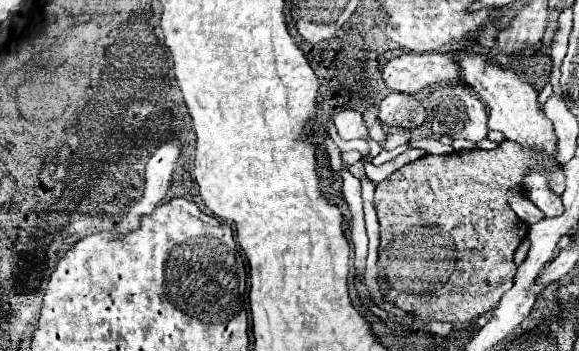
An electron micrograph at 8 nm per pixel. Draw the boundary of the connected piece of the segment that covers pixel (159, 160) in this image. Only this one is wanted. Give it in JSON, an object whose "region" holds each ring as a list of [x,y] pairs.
{"region":[[[177,140],[161,144],[155,150],[155,154],[149,158],[147,170],[145,170],[145,194],[143,194],[141,202],[137,202],[127,212],[127,216],[121,220],[121,224],[117,224],[117,230],[121,234],[137,228],[139,218],[145,214],[151,214],[155,210],[155,206],[165,198],[177,158],[179,158],[179,142]]]}

